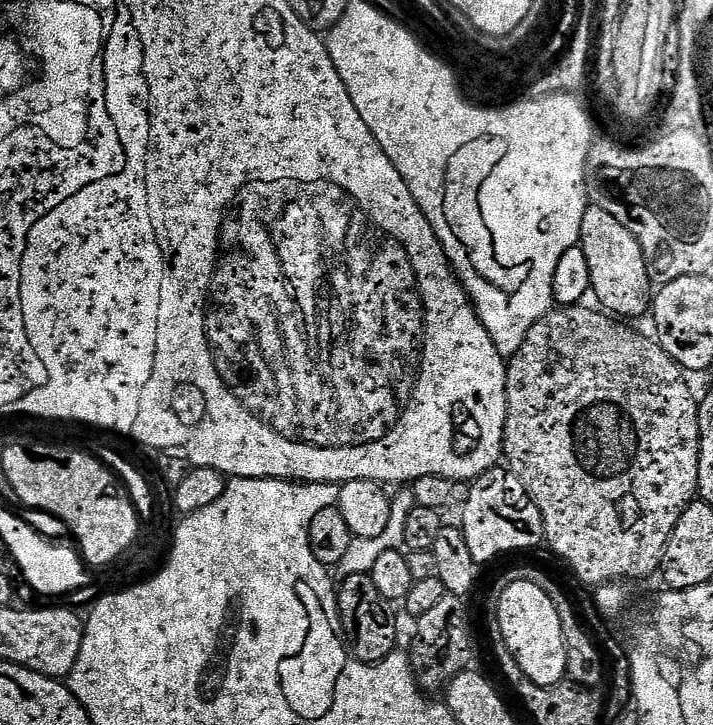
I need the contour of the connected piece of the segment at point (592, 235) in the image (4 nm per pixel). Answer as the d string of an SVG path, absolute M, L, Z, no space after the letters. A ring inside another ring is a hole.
M589 206L586 214L582 214L578 247L586 254L586 262L590 265L591 295L596 296L595 303L605 313L616 318L649 315L654 299L654 285L648 277L642 246L638 246L638 238L634 238L634 234L630 234L630 230L626 230L626 226L614 218L614 214Z

